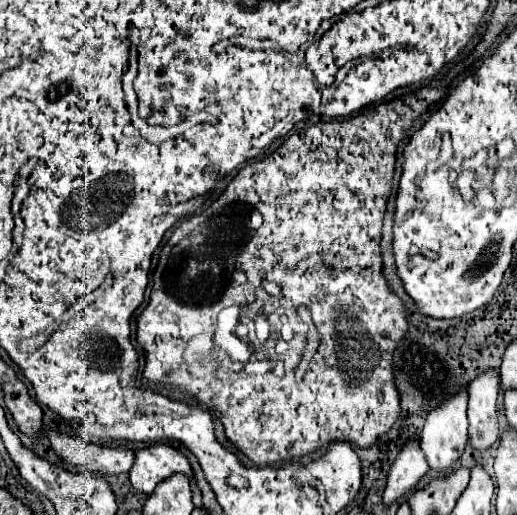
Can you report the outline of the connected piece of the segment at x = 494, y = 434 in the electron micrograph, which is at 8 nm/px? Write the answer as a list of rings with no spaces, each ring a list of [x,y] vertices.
[[[492,368],[478,374],[470,386],[470,402],[468,402],[468,420],[470,420],[470,444],[476,454],[482,454],[490,448],[500,434],[498,428],[498,392],[500,392],[500,374]]]

